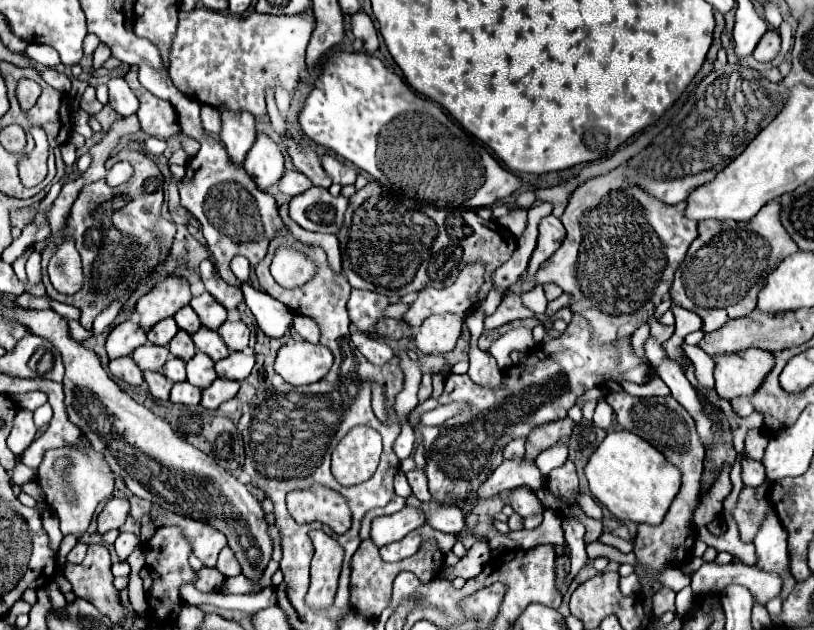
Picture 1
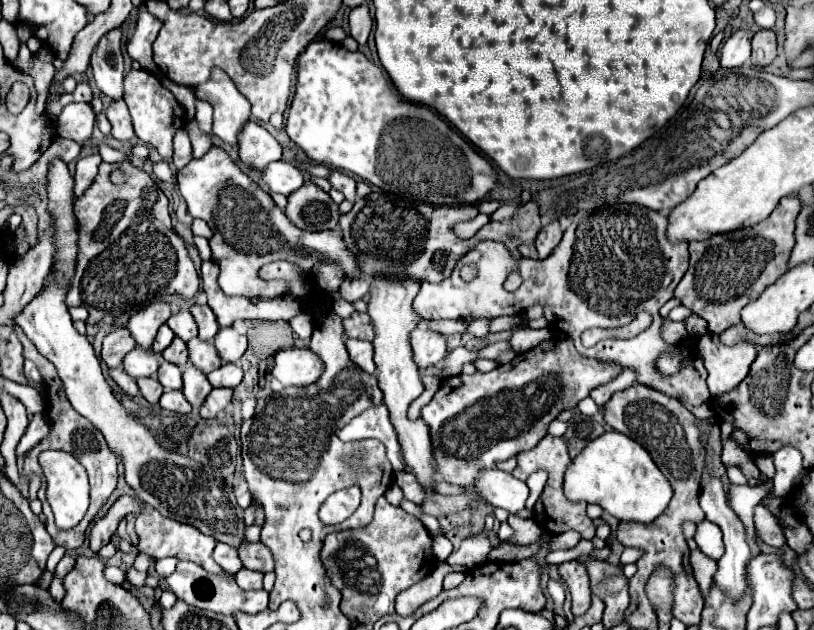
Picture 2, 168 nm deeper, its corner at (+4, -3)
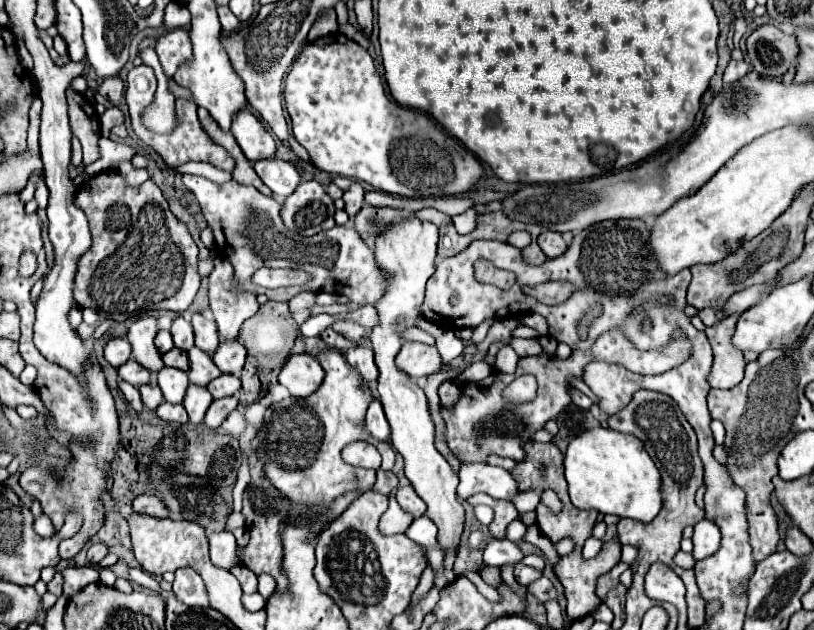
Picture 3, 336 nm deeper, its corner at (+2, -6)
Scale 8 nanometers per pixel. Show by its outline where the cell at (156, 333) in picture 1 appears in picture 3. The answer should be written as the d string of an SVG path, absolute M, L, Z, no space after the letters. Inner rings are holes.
M158 331L158 335L156 335L156 347L158 347L160 353L168 353L174 347L170 331Z

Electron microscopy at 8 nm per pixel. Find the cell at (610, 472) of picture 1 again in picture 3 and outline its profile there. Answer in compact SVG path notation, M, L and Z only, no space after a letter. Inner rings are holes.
M598 427L572 439L564 469L570 501L578 509L596 509L618 517L650 523L662 509L662 477L654 461L644 449L644 443L630 433Z

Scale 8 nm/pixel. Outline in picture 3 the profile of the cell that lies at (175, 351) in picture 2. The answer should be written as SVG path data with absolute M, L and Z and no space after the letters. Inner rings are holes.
M170 349L168 353L162 355L162 361L164 365L170 365L170 367L176 367L176 369L182 369L182 371L188 371L188 355L186 351L182 349Z

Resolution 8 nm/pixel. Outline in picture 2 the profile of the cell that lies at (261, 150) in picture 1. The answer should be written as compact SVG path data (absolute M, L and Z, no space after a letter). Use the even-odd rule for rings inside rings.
M254 120L244 124L244 128L240 130L238 148L240 148L240 160L246 166L258 170L266 168L274 160L280 160L282 156L282 146L276 142L276 138Z

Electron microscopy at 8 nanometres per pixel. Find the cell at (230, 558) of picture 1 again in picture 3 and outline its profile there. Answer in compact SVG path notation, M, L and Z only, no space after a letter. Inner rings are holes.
M220 531L220 533L210 533L210 559L216 567L222 569L232 569L236 565L240 565L238 557L236 557L236 539L230 531Z

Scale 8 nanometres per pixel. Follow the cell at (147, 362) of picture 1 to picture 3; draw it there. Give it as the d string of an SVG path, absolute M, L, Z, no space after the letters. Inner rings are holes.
M128 359L122 367L118 367L118 375L120 375L124 381L132 383L134 387L140 387L140 385L144 385L144 383L150 383L150 371L144 369L144 367L142 367L138 361L134 361L134 359Z

